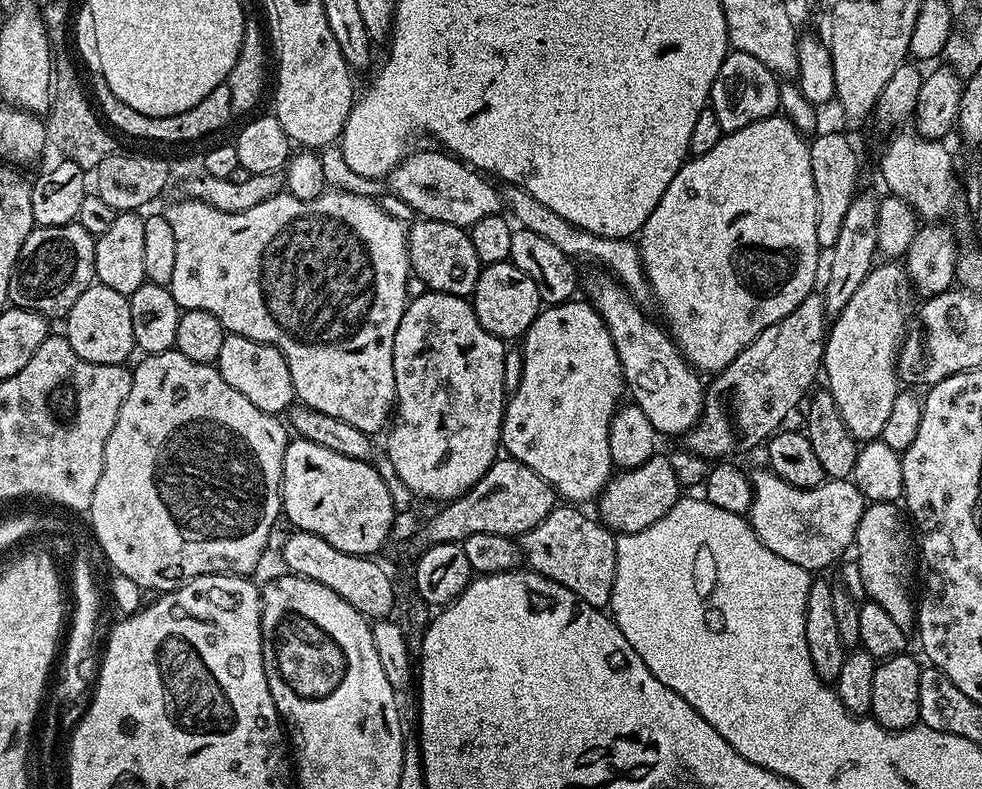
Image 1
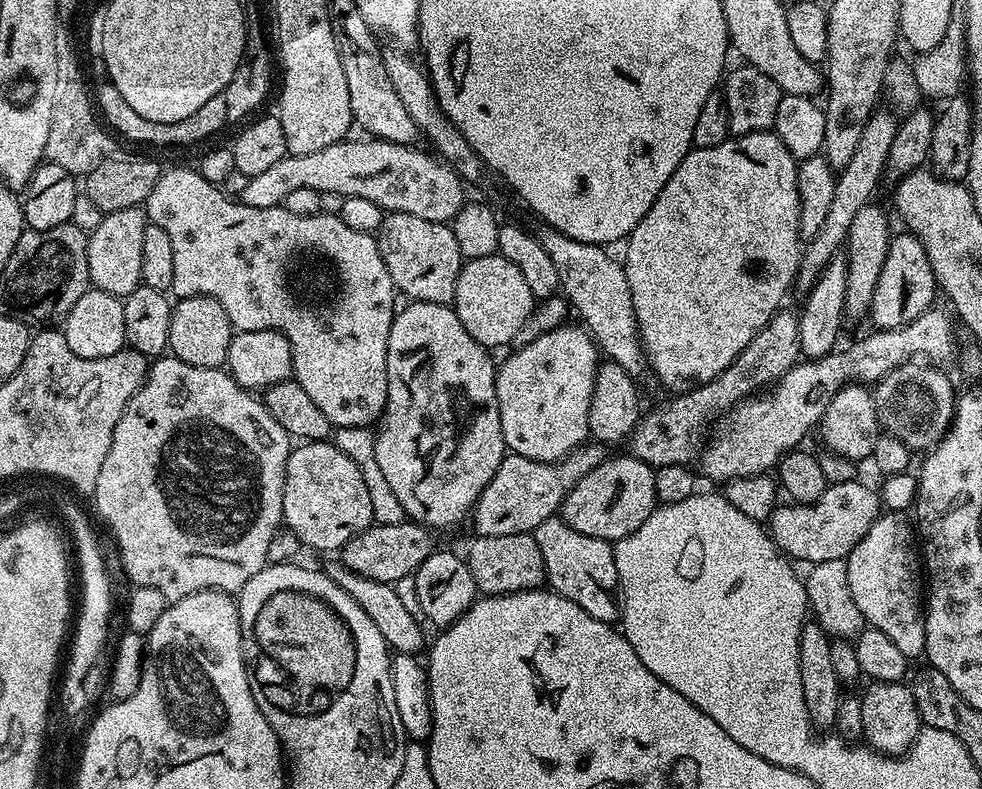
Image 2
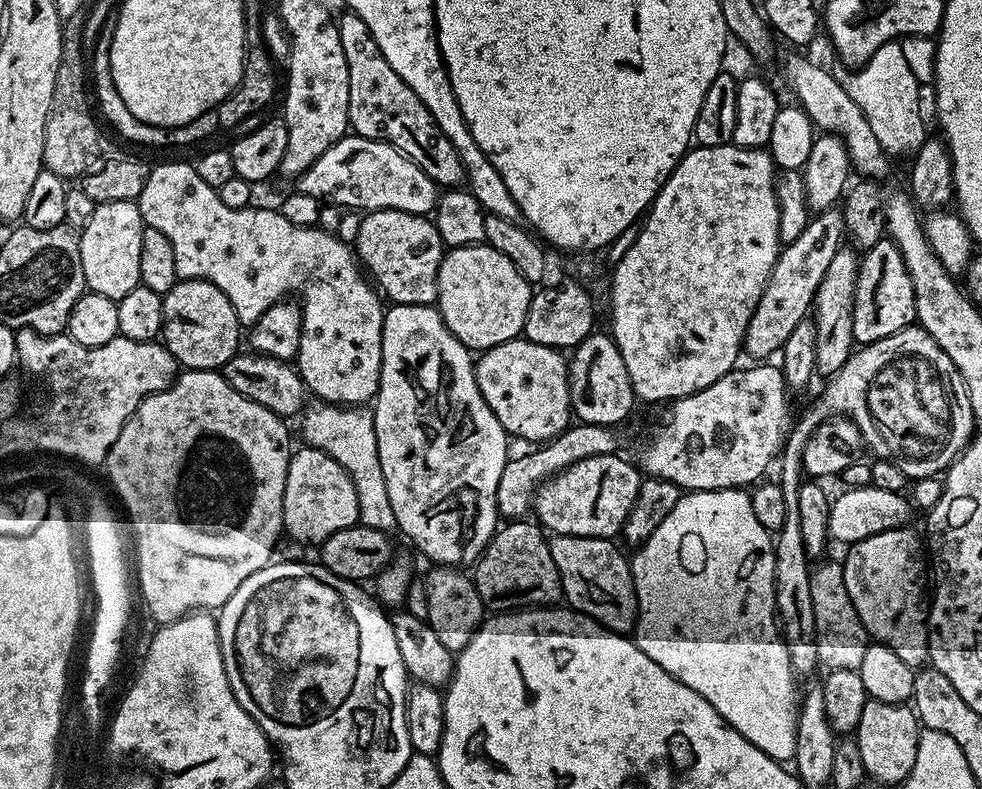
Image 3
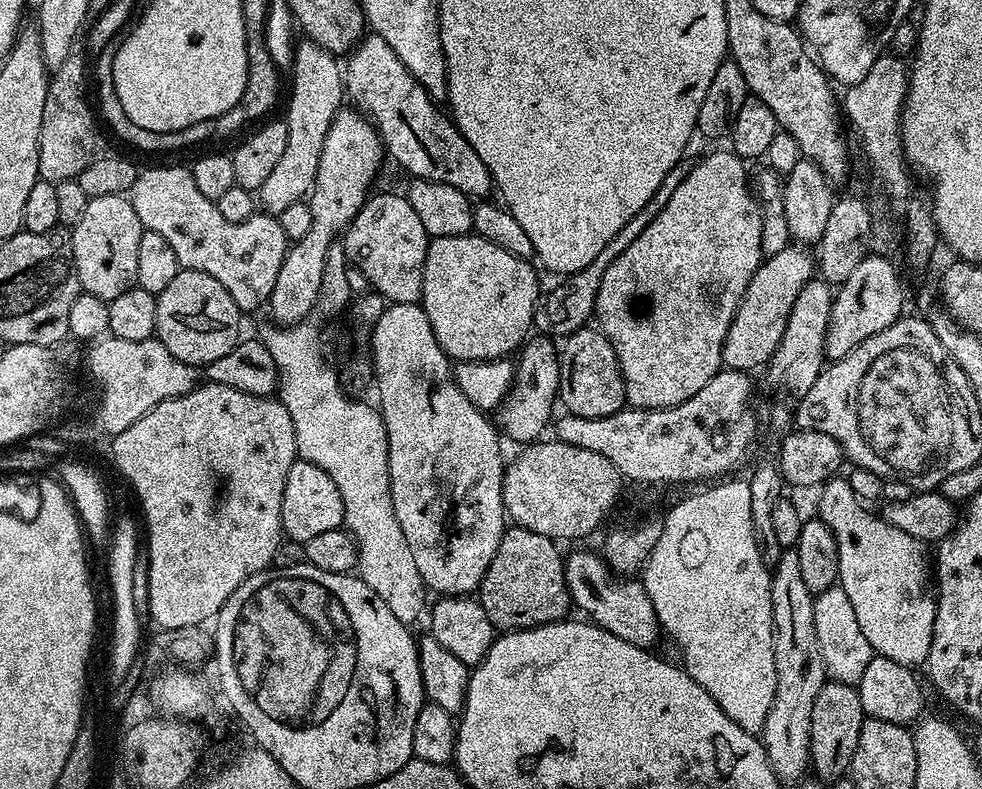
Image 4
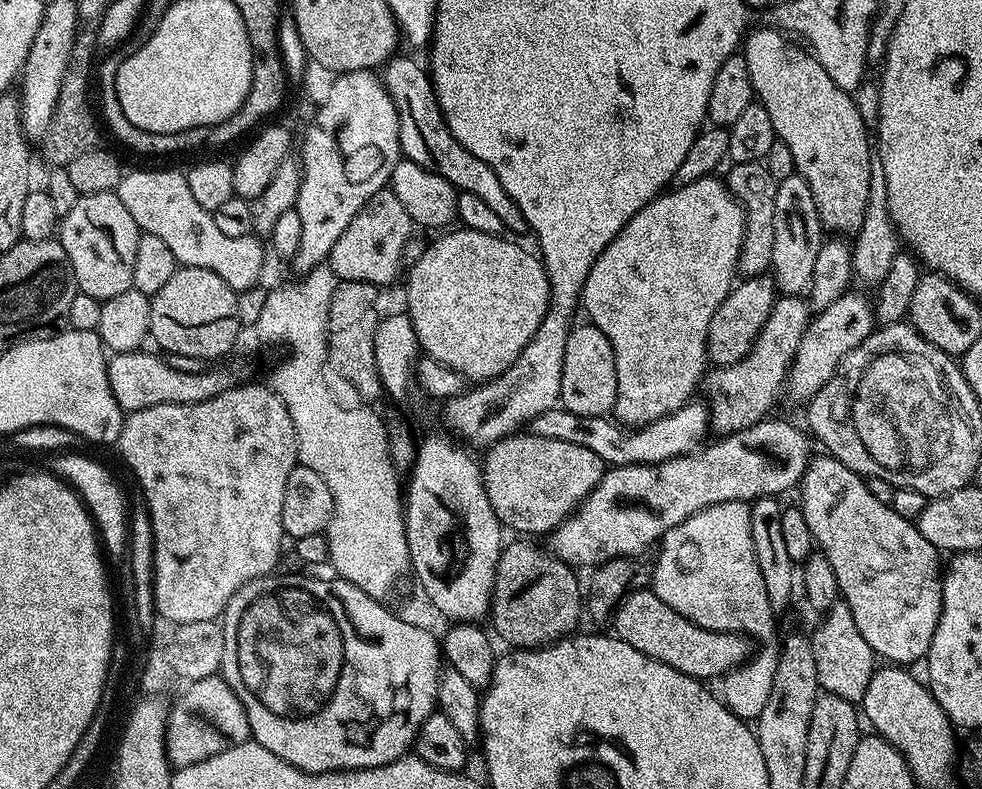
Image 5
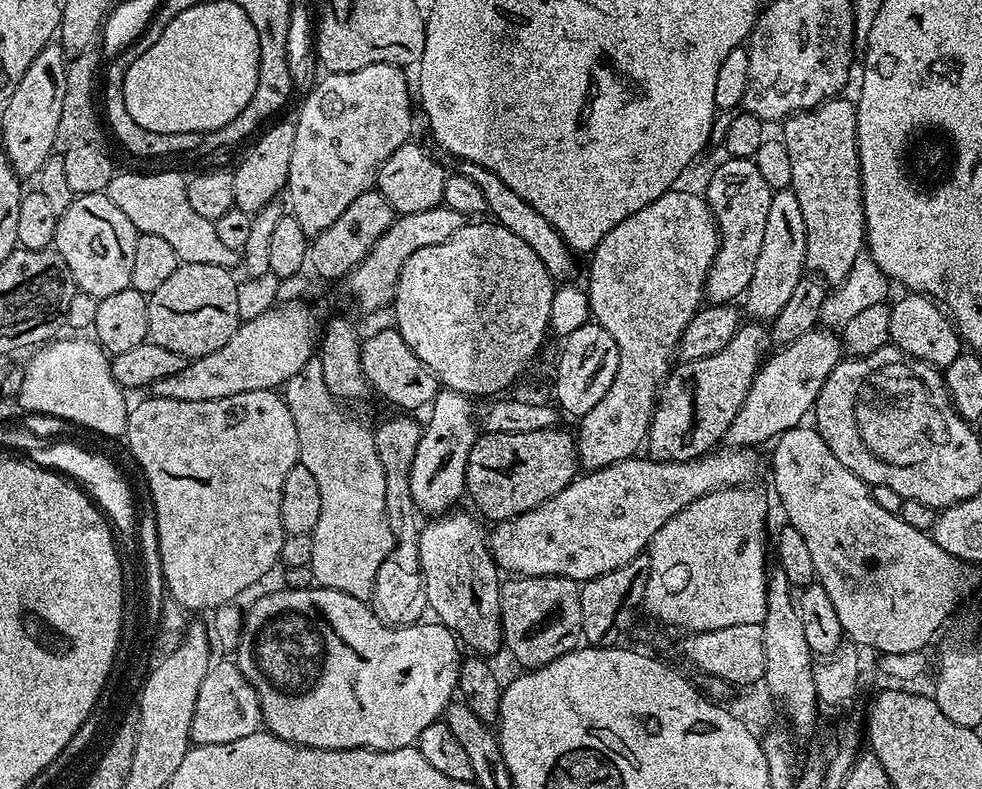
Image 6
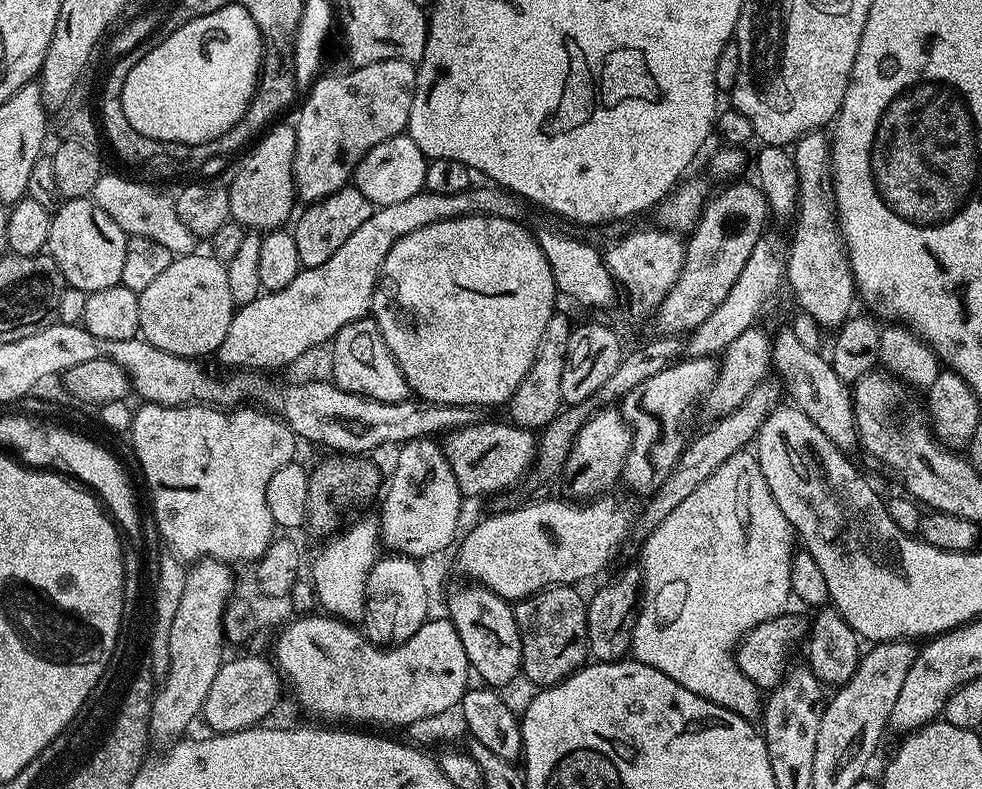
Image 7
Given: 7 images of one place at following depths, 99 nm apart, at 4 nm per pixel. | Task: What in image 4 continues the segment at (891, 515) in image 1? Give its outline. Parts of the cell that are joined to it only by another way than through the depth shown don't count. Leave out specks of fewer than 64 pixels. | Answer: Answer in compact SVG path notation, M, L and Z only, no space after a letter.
M833 478L819 492L818 518L830 526L838 546L838 585L850 598L873 653L899 664L923 665L930 654L936 617L936 596L933 585L928 585L930 556L924 553L925 545L877 513L876 517L867 512L847 479Z

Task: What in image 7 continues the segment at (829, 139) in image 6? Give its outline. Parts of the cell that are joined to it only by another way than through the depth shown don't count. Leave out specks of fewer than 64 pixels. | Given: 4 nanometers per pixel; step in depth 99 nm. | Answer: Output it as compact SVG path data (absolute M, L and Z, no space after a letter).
M820 130L806 133L796 141L790 152L790 164L796 173L796 207L794 209L794 217L796 216L796 229L792 232L792 240L790 236L786 284L787 287L792 287L792 292L796 295L797 302L800 303L800 305L798 305L799 311L808 314L821 329L826 330L826 328L829 328L829 330L835 330L839 328L845 320L849 319L850 313L853 311L851 308L852 296L854 300L854 281L852 279L852 267L848 264L848 250L844 246L844 237L840 234L840 226L836 218L836 197L832 195L832 146L829 137L827 135L823 136L824 134L825 133Z

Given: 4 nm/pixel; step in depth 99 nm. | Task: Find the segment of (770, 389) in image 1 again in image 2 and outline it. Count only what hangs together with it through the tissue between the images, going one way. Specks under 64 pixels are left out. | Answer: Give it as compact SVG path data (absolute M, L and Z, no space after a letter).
M781 310L761 332L756 333L750 346L746 346L746 350L742 350L742 354L738 354L736 361L722 370L722 374L718 374L710 382L685 391L688 392L685 396L674 397L669 404L664 404L653 412L645 411L626 441L627 451L655 469L675 464L687 465L695 456L697 459L701 455L702 445L706 440L704 427L715 416L723 417L731 413L740 401L775 385L777 380L795 367L801 356L800 321L797 313Z

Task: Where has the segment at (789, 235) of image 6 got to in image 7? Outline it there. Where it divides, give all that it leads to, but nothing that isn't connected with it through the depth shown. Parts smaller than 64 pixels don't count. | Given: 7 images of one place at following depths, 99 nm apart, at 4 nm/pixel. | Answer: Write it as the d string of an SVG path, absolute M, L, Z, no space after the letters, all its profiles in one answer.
M771 230L761 234L754 250L750 250L750 258L746 262L746 266L742 266L742 274L738 274L738 282L734 282L730 294L726 294L726 302L722 302L722 306L718 306L718 310L714 310L714 314L710 314L710 318L706 318L706 322L699 324L693 332L687 333L686 352L689 357L715 357L717 354L723 353L724 348L730 346L730 342L734 342L734 338L738 338L738 334L742 334L759 321L756 319L759 318L760 311L771 302L772 295L779 290L780 284L782 288L785 283L788 270L788 249L789 245L786 243L785 237L783 240L782 237L775 236Z

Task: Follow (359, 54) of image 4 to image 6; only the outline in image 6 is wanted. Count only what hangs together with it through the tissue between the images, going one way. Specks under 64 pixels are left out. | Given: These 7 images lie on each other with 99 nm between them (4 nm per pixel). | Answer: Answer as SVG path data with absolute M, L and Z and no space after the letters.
M465 163L462 172L482 191L491 217L504 228L510 230L516 237L521 238L526 246L530 246L530 250L533 250L534 254L538 254L542 266L546 266L546 270L551 274L553 281L567 281L564 279L572 272L574 253L568 247L568 243L560 237L558 230L554 230L554 226L550 226L550 222L546 222L546 218L542 218L542 214L538 214L524 199L518 197L518 194L514 194L492 171L488 171L477 164Z

